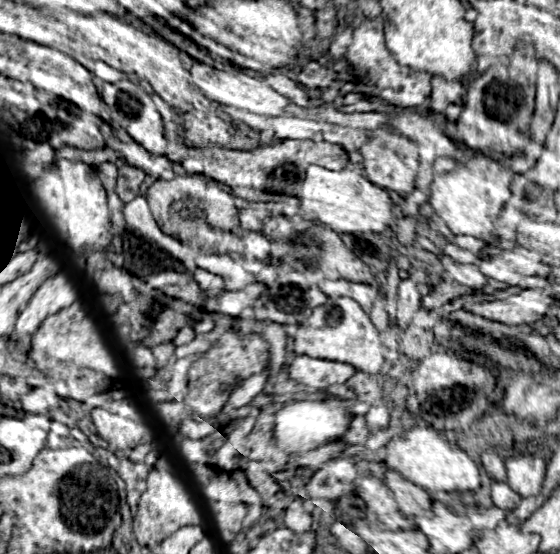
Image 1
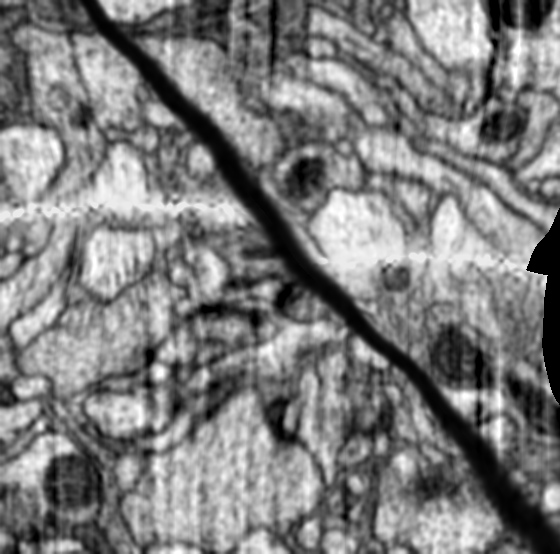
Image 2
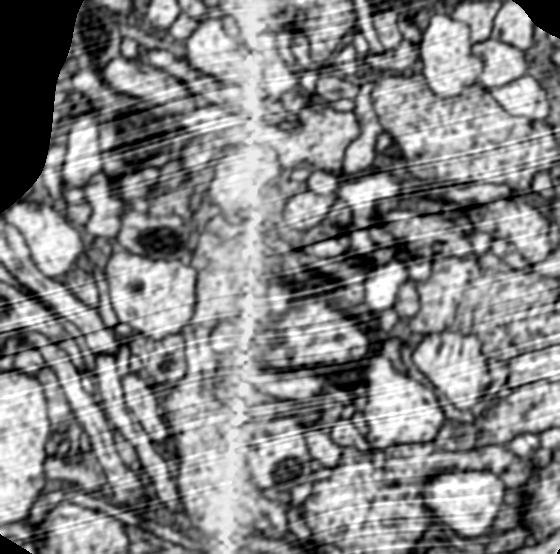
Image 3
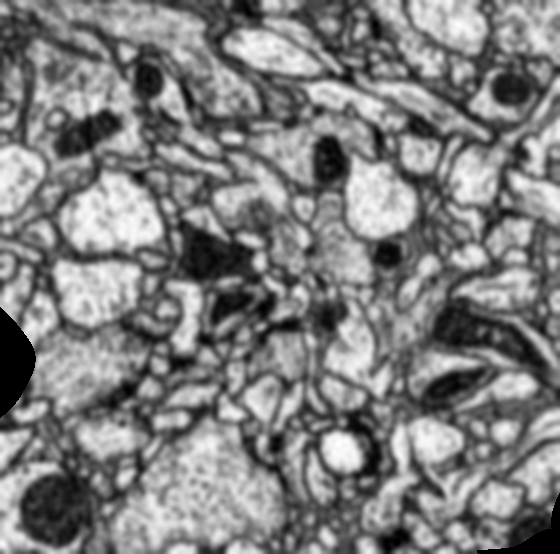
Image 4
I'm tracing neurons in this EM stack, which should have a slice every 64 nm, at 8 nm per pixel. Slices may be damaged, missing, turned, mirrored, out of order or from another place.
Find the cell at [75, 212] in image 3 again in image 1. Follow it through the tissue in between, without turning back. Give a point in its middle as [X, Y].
[459, 253]

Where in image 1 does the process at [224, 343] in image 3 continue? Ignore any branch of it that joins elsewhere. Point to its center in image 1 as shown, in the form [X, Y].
[254, 219]

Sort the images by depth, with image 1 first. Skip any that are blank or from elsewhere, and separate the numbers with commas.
1, 4, 2, 3

